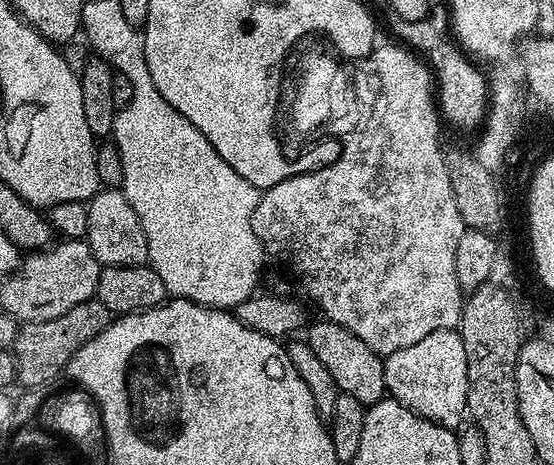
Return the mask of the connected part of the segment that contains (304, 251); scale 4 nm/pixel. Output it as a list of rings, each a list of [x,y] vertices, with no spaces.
[[[393,43],[394,45],[382,45],[379,44],[375,48],[374,52],[370,54],[368,58],[368,64],[374,68],[374,73],[378,76],[378,98],[374,101],[374,110],[370,113],[370,118],[366,121],[365,133],[359,135],[358,139],[343,140],[342,142],[342,154],[340,159],[336,159],[336,163],[332,163],[328,167],[323,169],[317,169],[311,173],[305,173],[304,175],[296,175],[295,177],[289,177],[284,179],[284,183],[276,183],[276,187],[265,190],[259,196],[256,203],[256,211],[252,215],[252,231],[256,235],[256,239],[263,247],[263,250],[267,254],[270,253],[274,257],[279,257],[280,260],[286,261],[286,265],[292,272],[298,276],[300,284],[306,288],[306,293],[315,301],[316,304],[322,308],[321,316],[328,321],[335,321],[340,327],[344,327],[348,331],[352,331],[352,335],[356,335],[356,339],[364,339],[364,343],[368,343],[368,347],[372,347],[372,351],[376,351],[381,358],[386,358],[388,355],[392,355],[392,351],[401,351],[404,347],[412,347],[412,343],[418,342],[420,339],[424,339],[424,335],[432,335],[432,331],[440,331],[441,329],[457,330],[462,320],[462,306],[464,304],[464,294],[460,283],[456,283],[456,247],[460,244],[460,235],[465,231],[466,224],[462,222],[462,216],[460,211],[456,207],[456,199],[454,198],[454,192],[452,191],[452,183],[448,179],[448,167],[446,166],[446,159],[444,156],[444,144],[438,138],[438,121],[440,125],[440,109],[436,104],[436,89],[432,84],[432,73],[429,68],[409,48],[403,47],[401,44]]]

